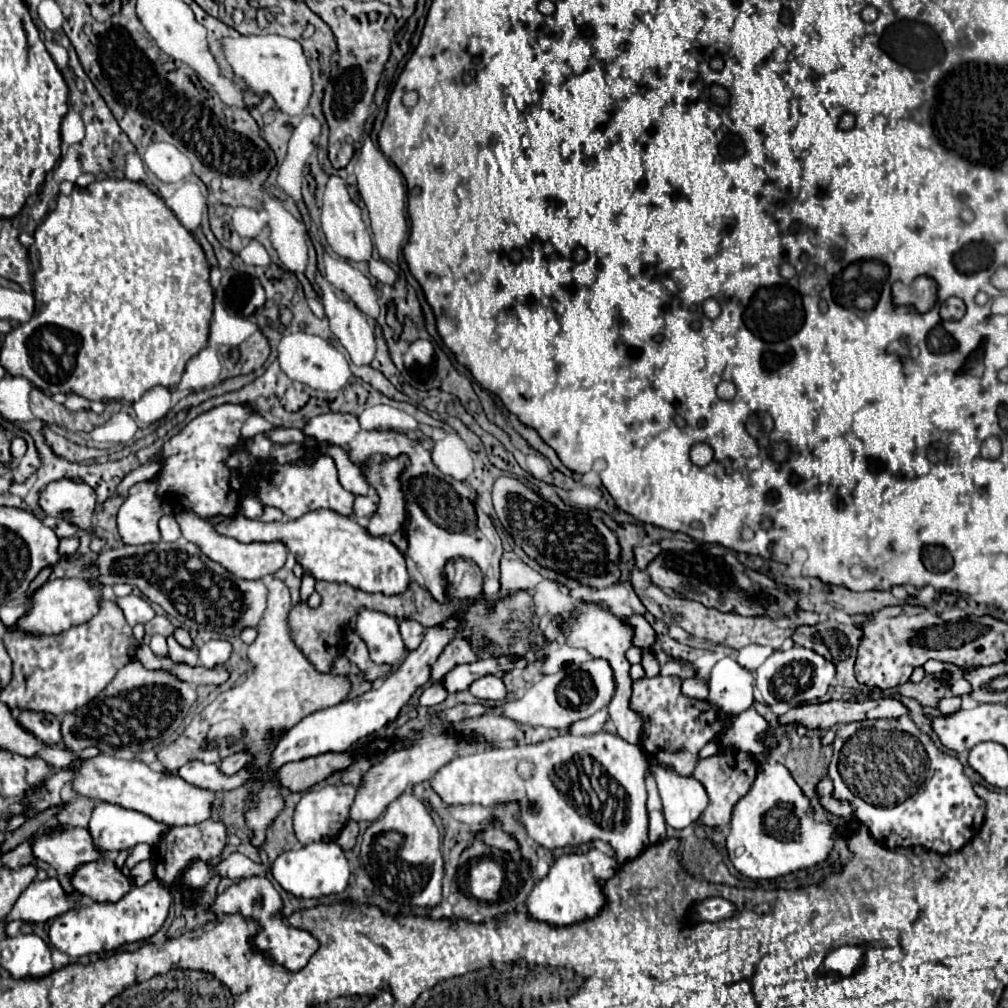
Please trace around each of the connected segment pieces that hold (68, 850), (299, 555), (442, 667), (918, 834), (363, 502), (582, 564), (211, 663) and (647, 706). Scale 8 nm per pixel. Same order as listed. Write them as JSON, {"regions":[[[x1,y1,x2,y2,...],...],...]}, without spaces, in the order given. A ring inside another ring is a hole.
{"regions":[[[47,825,41,831,37,831,31,841,31,851,39,861,43,861,55,869,55,875,57,875,61,887,65,889,65,893,75,893,75,887,71,885,75,871,81,865,91,863,99,857,99,851,93,849,93,839,89,837,89,831,83,827,69,827,69,825]],[[317,509,313,513,307,513,305,517,293,519,293,521,275,521,275,523,263,523,247,519,239,513,235,515,217,515,207,519,213,529,219,535,233,537,241,543,269,543,279,541,291,551,297,559,297,563,303,567,303,571,311,573,313,579,323,581,337,581,347,583,361,591,377,591,385,595,403,593,409,585,409,573,405,567,405,557,399,553,399,549,387,539,387,537,371,537,365,527,357,525,345,515,339,515,331,509]],[[455,637,443,649,441,657,431,665,431,681,441,681,445,673,449,673,455,665,473,663,473,661,477,661,477,655,473,653,473,649,469,649,469,643,463,637]],[[901,715,901,717,897,717,897,719,875,719,875,721,857,721,857,729,855,729,855,725,851,727,851,725,841,725,839,729,837,729,837,737,835,737,835,741,833,741,833,757,831,757,831,763,829,763,829,777,833,779,833,787,835,787,835,795,839,797,839,799,845,799,845,801,849,801,853,807,855,807,855,817,857,817,857,821,861,823,861,825,865,825,867,829,869,829,869,833,873,835,873,839,879,843,879,845,883,845,883,847,887,847,887,849,897,849,897,847,915,847,915,845,923,845,925,849,929,849,929,851,935,851,935,853,953,853,953,851,959,851,967,841,971,841,977,833,979,833,979,829,981,829,981,825,983,825,983,817,985,817,985,803,977,797,977,793,973,791,973,783,971,783,971,779,963,773,963,767,961,767,961,763,959,763,959,759,957,757,953,757,953,755,945,755,945,753,941,753,935,745,933,745,933,741,929,739,929,735,925,735,925,733,921,733,919,729,917,729,917,725,913,723,913,719,909,717,909,715],[857,729,877,729,877,733,885,733,885,729,901,729,901,733,913,733,913,737,917,737,917,741,921,741,921,745,925,745,925,753,929,753,929,769,933,769,933,777,929,777,929,781,925,781,925,785,921,785,921,789,917,789,917,793,913,793,913,797,909,797,909,801,901,801,901,805,893,805,893,809,877,809,877,805,865,805,865,801,861,801,861,797,853,797,853,793,849,793,849,789,845,789,845,781,841,781,841,773,837,773,837,753,841,753,841,745,845,745,845,741,849,741,849,737,853,737,853,733,857,733]],[[369,493,369,495,359,495,355,499,355,515,357,517,371,517,375,511,377,511,377,503,379,503,379,497,375,493]],[[503,475,493,485,493,505,501,525,511,533,515,543,543,567,573,577,589,587,609,587,619,579,619,545,617,537,605,523,591,517,585,509,559,511,543,501,537,493,525,487,515,477]],[[215,639,215,641,207,641,201,649,199,649,199,665,213,669,213,667,221,667,231,655,231,645,225,639]],[[657,675,657,677,643,677,643,679,633,681,633,697,631,697,629,707,645,719,639,743,649,763,671,767,681,777,689,777,695,761,699,759,699,751,707,743,719,741,721,733,725,733,725,729,723,731,717,729,717,725,721,723,719,711,711,715,707,701,697,701,683,695,679,677]]]}

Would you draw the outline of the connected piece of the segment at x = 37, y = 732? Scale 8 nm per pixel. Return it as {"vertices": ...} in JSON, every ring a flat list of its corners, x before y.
{"vertices":[[21,711,17,721,35,737,39,737,47,745,57,745,63,741,61,737,61,721,51,713,43,711]]}

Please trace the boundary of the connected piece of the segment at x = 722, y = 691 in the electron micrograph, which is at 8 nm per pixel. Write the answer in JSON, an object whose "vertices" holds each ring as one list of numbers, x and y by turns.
{"vertices":[[721,659,709,679,709,703,727,715,737,715,753,705,755,677,749,669,741,667,735,659]]}

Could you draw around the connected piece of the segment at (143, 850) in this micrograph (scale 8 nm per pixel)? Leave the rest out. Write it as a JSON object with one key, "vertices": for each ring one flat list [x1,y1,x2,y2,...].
{"vertices":[[142,843,135,846,131,851,129,857,125,861,125,865,132,869,137,863,151,858,152,847,148,844]]}

